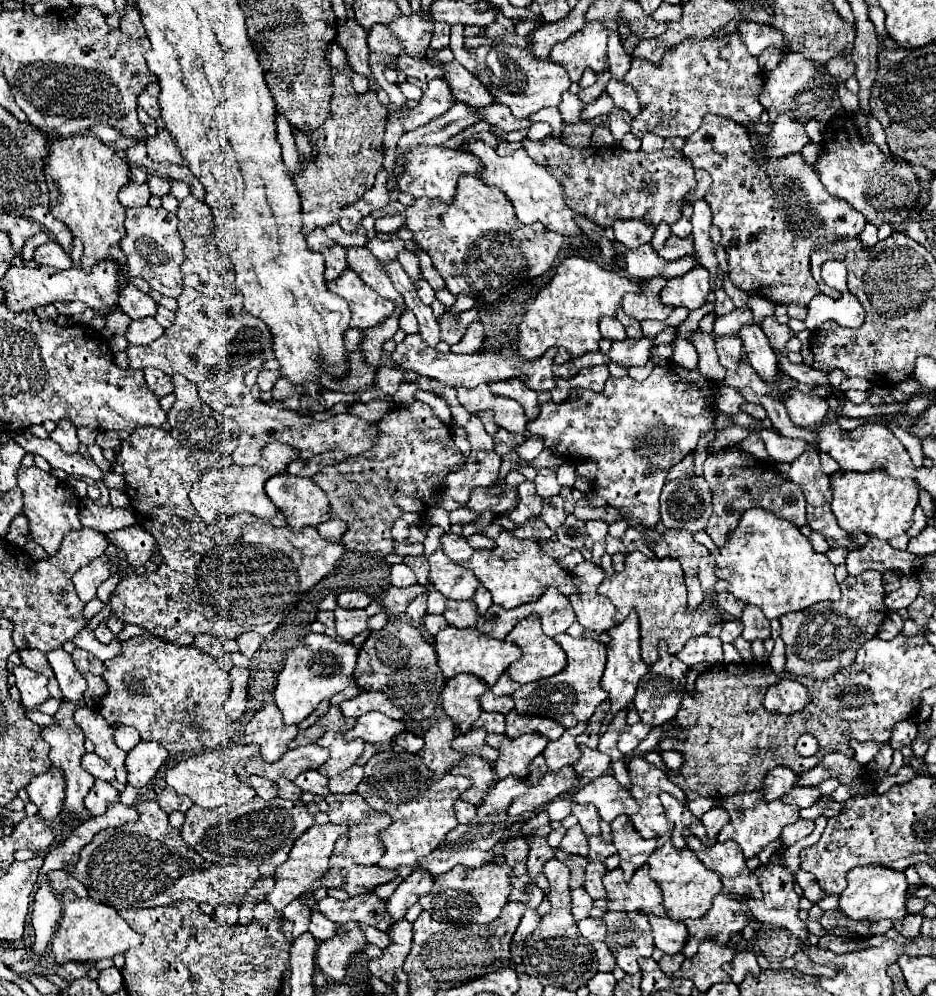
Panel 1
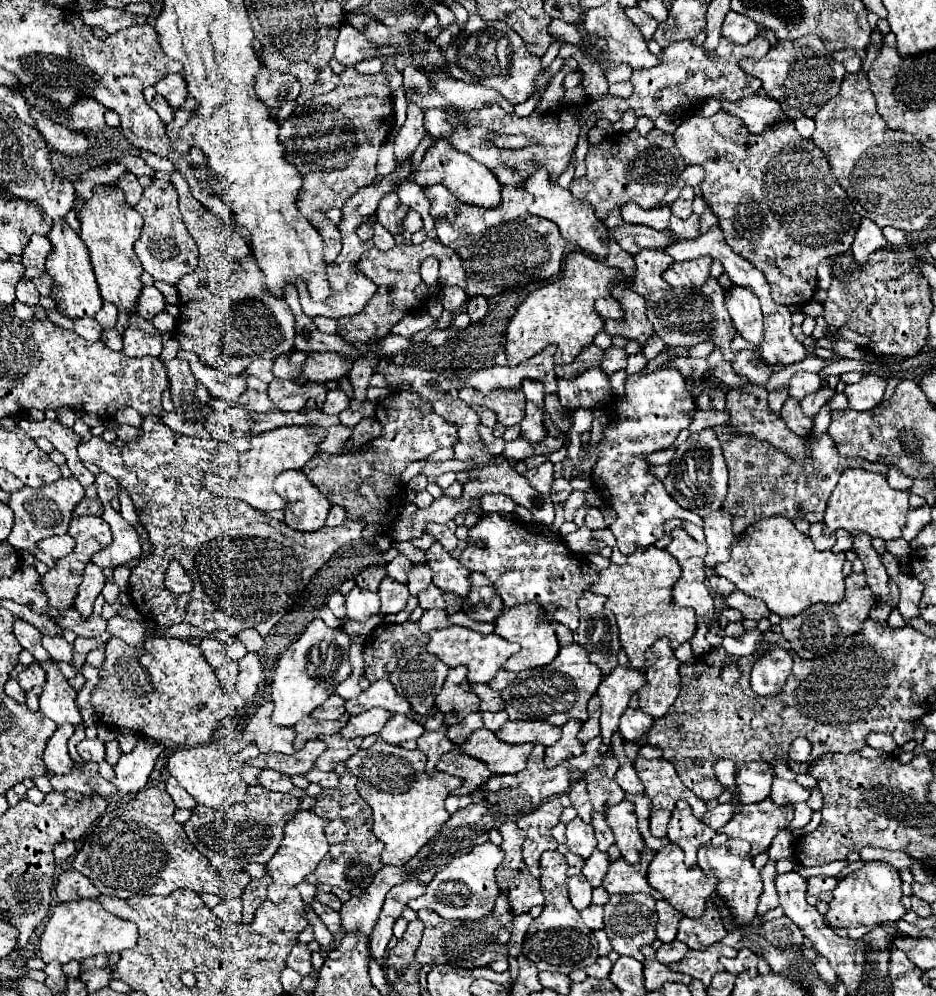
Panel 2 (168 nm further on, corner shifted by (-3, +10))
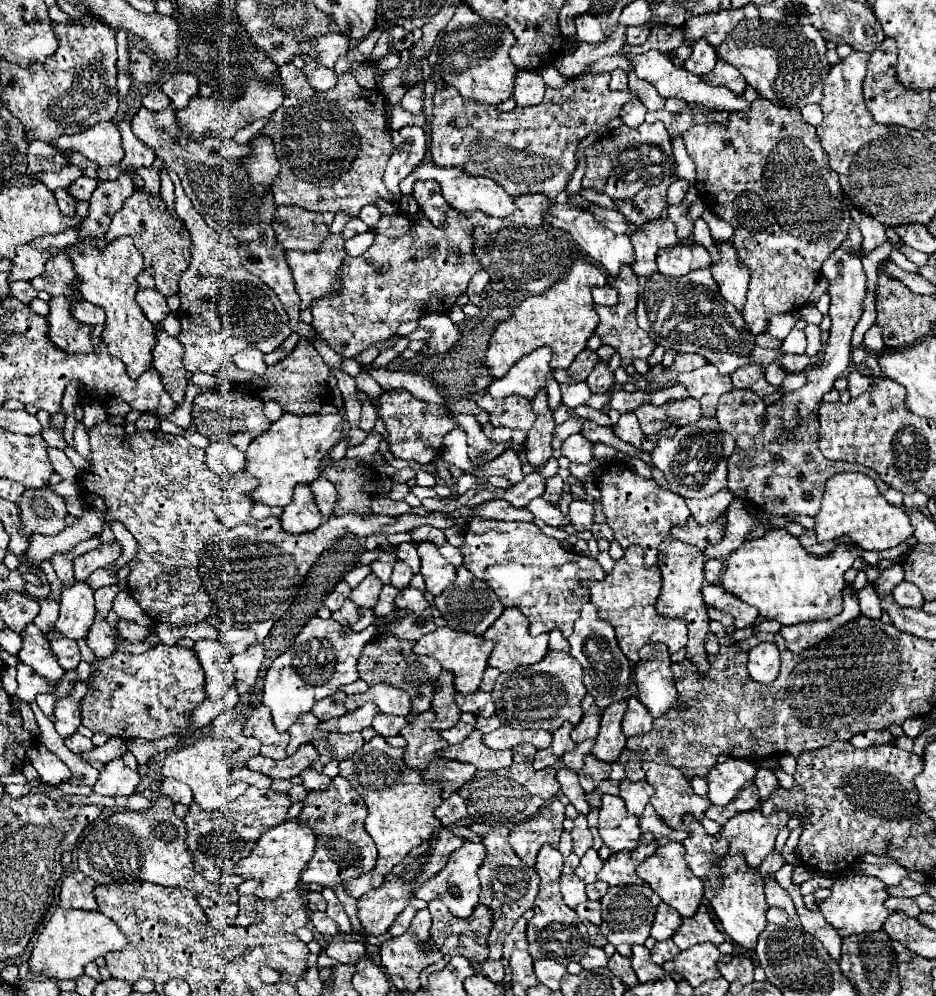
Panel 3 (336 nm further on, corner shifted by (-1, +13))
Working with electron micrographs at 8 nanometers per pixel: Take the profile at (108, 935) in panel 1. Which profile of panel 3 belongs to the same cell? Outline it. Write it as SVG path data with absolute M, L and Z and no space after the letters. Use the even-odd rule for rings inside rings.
M57 908L51 920L41 930L41 934L37 936L29 964L31 964L31 970L45 972L49 976L55 976L57 980L65 980L65 978L75 980L83 974L85 964L93 962L99 956L105 956L107 952L123 950L127 944L129 944L129 938L117 928L113 920L109 920L99 910Z

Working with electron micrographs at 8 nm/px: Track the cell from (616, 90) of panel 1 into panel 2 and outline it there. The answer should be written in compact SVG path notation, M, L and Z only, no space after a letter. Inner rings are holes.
M621 81L621 83L611 83L609 85L609 93L615 97L629 97L633 93L633 85L629 81Z

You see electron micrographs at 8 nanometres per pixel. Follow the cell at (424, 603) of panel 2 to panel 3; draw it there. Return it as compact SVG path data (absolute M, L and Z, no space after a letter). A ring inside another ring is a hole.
M405 588L401 590L401 596L397 596L397 608L409 608L411 612L423 612L429 606L431 602L425 598L425 592L417 588Z

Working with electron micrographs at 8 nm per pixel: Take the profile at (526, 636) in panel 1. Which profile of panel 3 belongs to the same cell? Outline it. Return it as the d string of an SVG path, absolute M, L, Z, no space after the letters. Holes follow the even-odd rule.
M505 608L503 614L493 622L493 626L483 634L483 638L497 642L497 646L493 648L493 652L489 656L489 666L493 666L501 672L513 672L519 666L533 664L533 662L545 658L547 644L549 644L549 634L539 634L539 636L529 634L529 620L519 608Z

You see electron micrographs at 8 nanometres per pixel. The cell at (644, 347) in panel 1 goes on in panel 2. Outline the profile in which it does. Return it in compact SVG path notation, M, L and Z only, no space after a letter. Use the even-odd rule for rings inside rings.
M609 347L603 355L603 361L599 367L603 367L603 371L607 371L607 375L613 375L615 371L619 369L625 369L627 365L627 355L623 349L617 349L617 347Z

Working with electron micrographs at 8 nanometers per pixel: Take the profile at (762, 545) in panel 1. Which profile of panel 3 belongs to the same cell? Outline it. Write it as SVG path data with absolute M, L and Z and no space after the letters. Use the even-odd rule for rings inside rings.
M777 528L761 538L747 540L735 550L723 566L721 584L727 592L755 606L761 616L777 620L783 626L807 620L827 620L841 612L841 588L845 586L843 574L857 554L861 554L859 548L841 544L825 556L813 556L785 528Z

